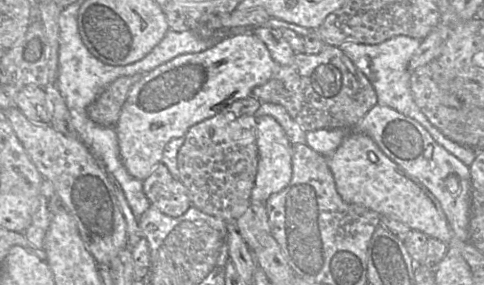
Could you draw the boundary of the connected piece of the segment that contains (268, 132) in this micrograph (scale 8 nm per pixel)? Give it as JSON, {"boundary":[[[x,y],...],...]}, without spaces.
{"boundary":[[[269,115],[257,117],[256,143],[258,147],[258,168],[251,192],[251,202],[265,203],[272,195],[286,188],[292,177],[292,148],[284,129]]]}

